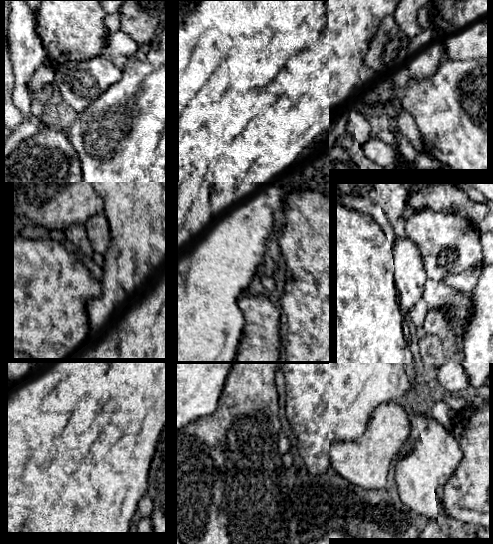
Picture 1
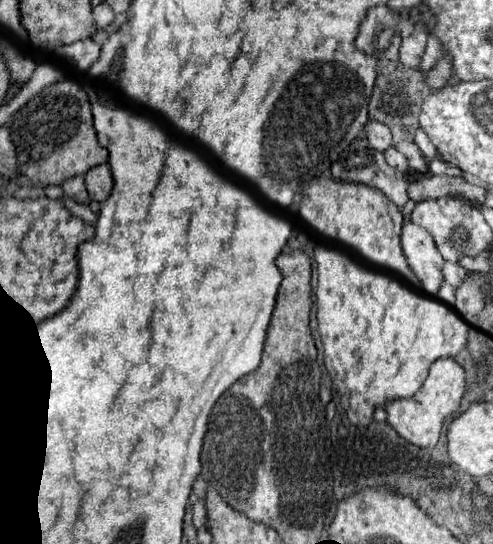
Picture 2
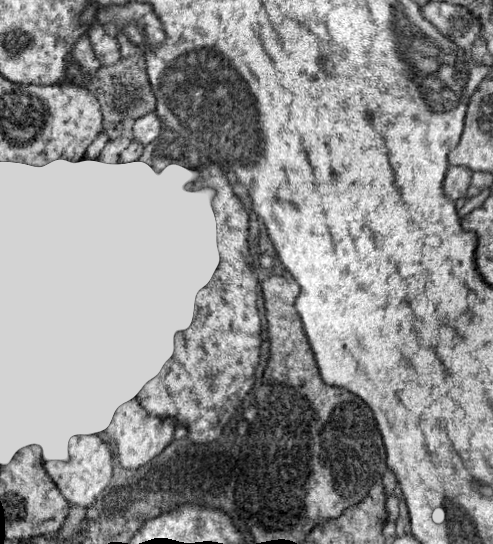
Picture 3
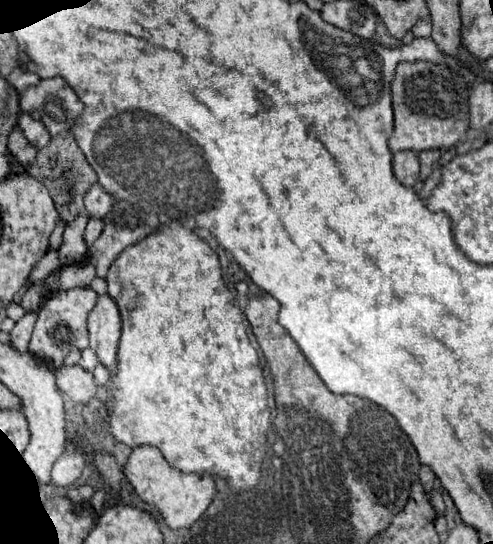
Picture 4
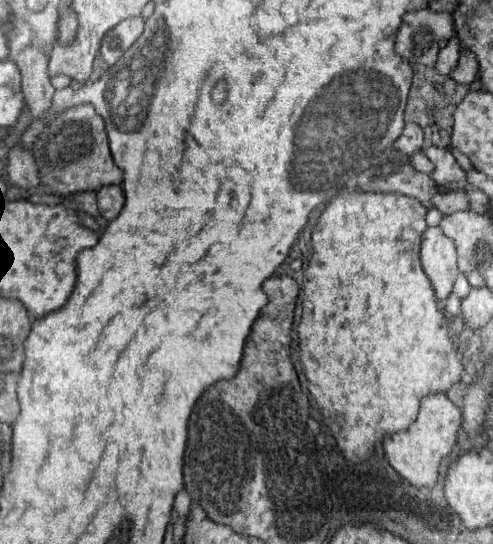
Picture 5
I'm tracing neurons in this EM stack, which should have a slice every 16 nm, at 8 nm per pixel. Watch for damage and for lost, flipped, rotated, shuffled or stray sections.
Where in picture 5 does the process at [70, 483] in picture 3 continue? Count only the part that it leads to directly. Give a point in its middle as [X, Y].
[479, 486]

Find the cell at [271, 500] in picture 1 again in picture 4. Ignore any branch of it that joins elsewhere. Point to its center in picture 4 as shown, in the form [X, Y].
[347, 469]

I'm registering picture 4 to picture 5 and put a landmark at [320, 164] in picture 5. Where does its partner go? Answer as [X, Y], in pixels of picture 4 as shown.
[189, 190]

